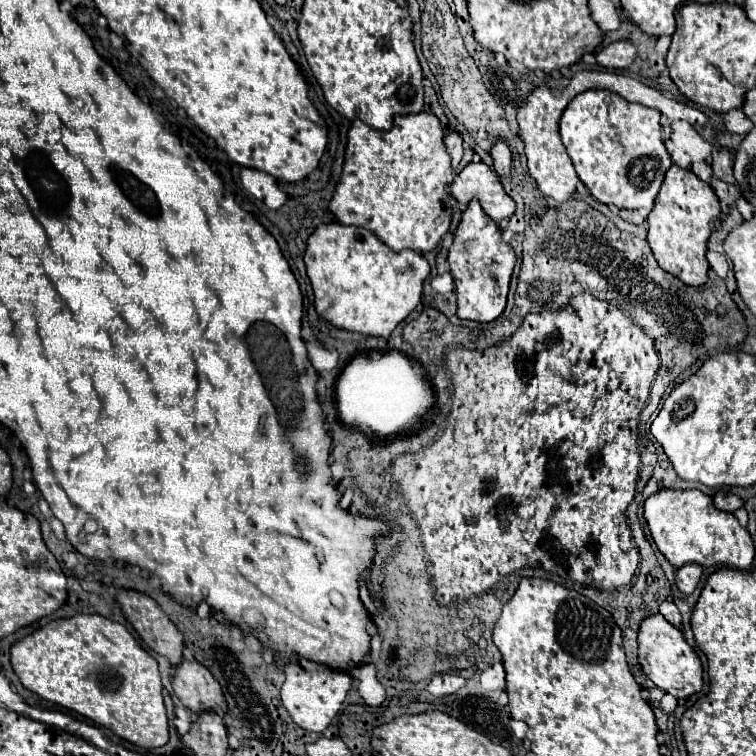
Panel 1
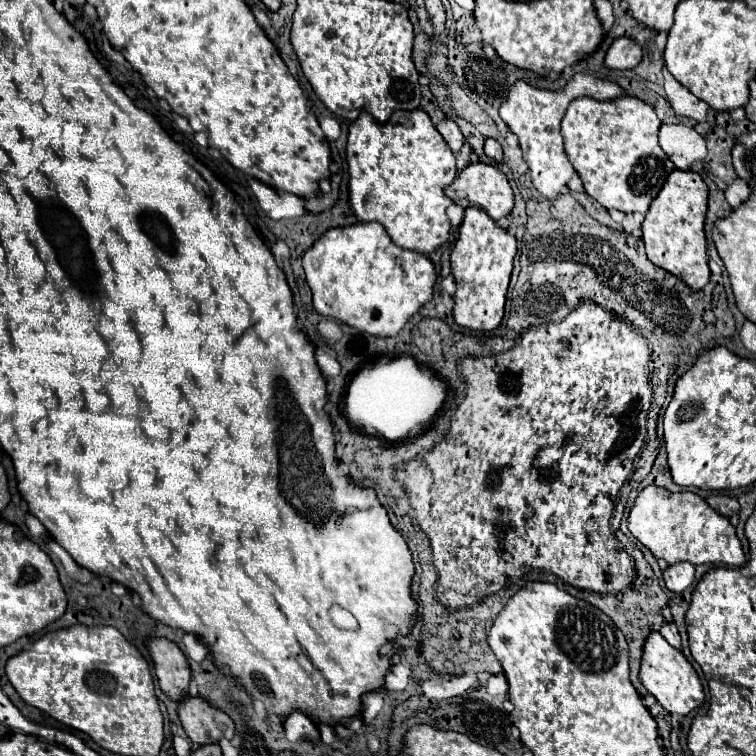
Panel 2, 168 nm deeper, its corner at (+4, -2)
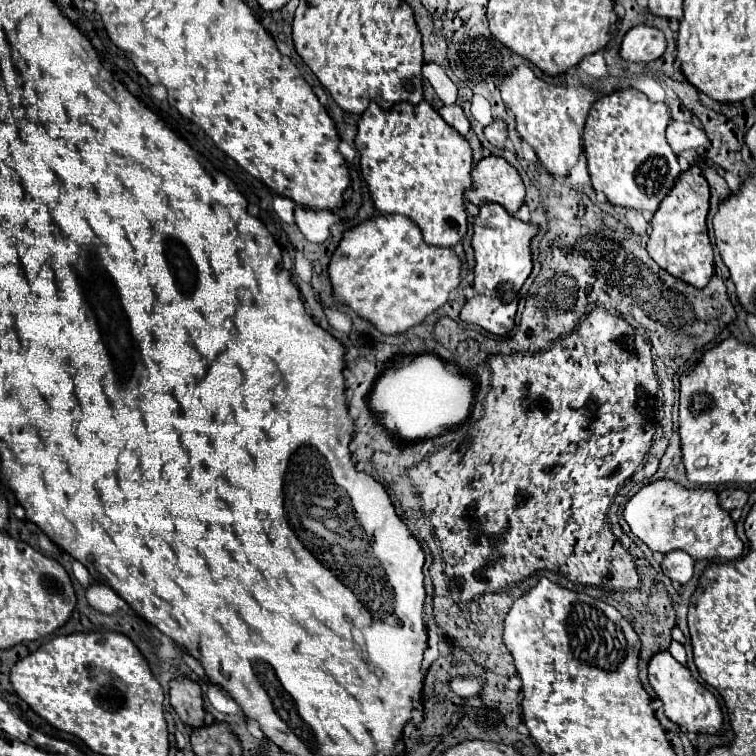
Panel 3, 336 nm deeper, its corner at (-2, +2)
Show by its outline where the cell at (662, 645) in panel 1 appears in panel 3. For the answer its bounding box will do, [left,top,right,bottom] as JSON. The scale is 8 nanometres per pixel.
[648,652,722,734]

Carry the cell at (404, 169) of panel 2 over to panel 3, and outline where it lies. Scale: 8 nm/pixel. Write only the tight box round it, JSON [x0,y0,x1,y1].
[356,102,474,246]

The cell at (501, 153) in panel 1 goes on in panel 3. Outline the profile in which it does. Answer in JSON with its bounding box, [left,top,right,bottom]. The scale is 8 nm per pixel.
[484,118,506,148]

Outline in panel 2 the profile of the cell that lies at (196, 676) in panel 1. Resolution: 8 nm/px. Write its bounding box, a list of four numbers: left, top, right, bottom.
[178,696,234,744]

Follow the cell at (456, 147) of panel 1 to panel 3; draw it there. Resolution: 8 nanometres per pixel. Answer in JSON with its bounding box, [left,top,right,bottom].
[438,104,470,134]

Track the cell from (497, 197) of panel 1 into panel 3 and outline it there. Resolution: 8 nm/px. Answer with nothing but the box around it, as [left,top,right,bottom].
[466,156,524,214]

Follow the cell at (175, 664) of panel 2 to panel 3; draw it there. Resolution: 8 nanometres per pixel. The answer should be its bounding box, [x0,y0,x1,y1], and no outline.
[170,676,204,728]

